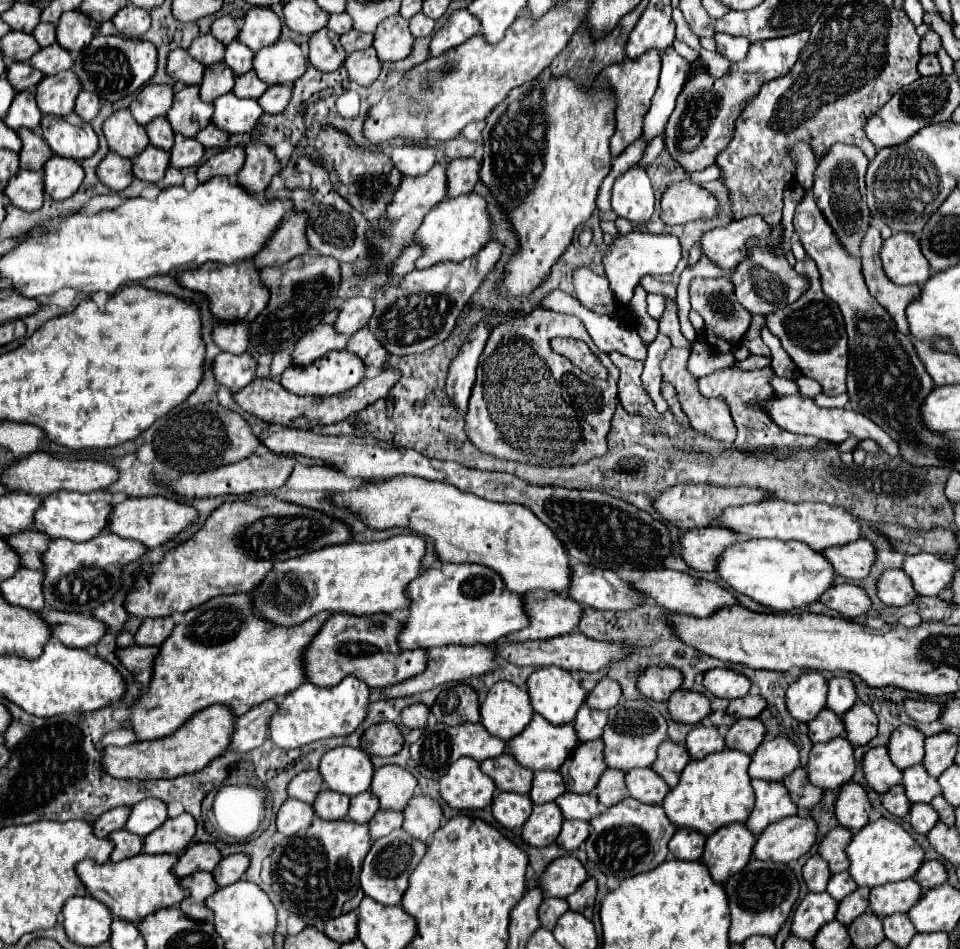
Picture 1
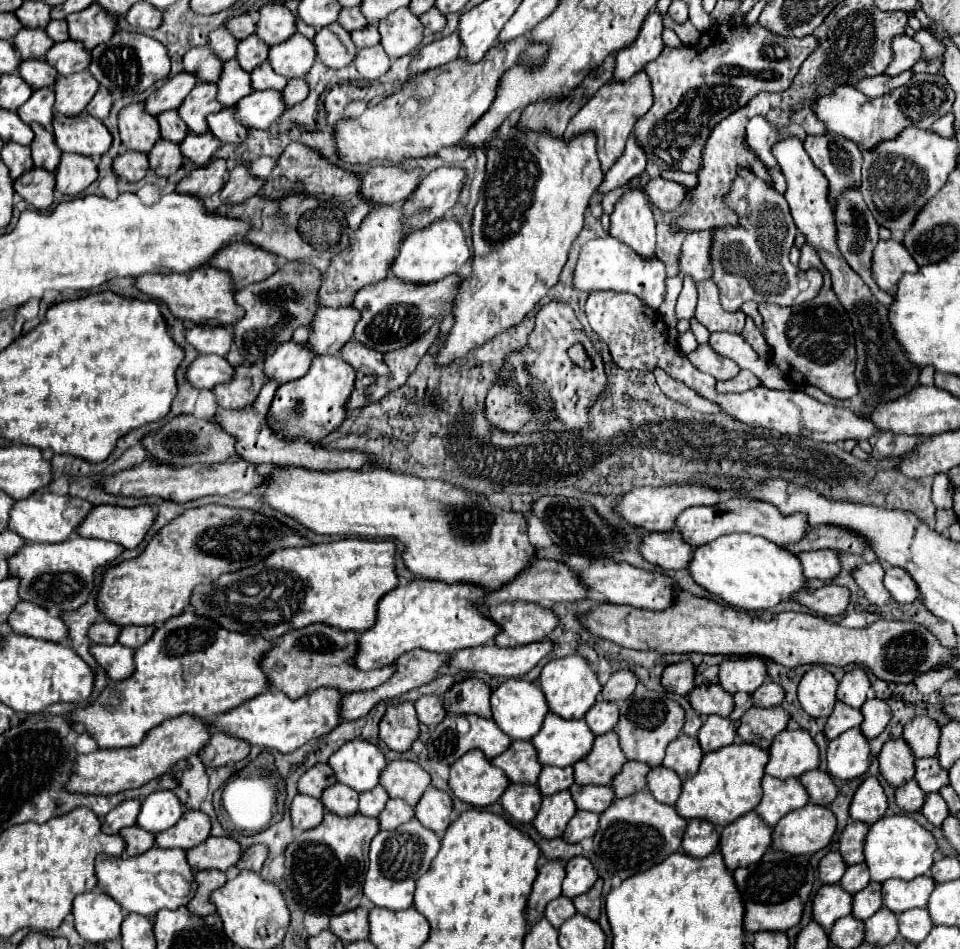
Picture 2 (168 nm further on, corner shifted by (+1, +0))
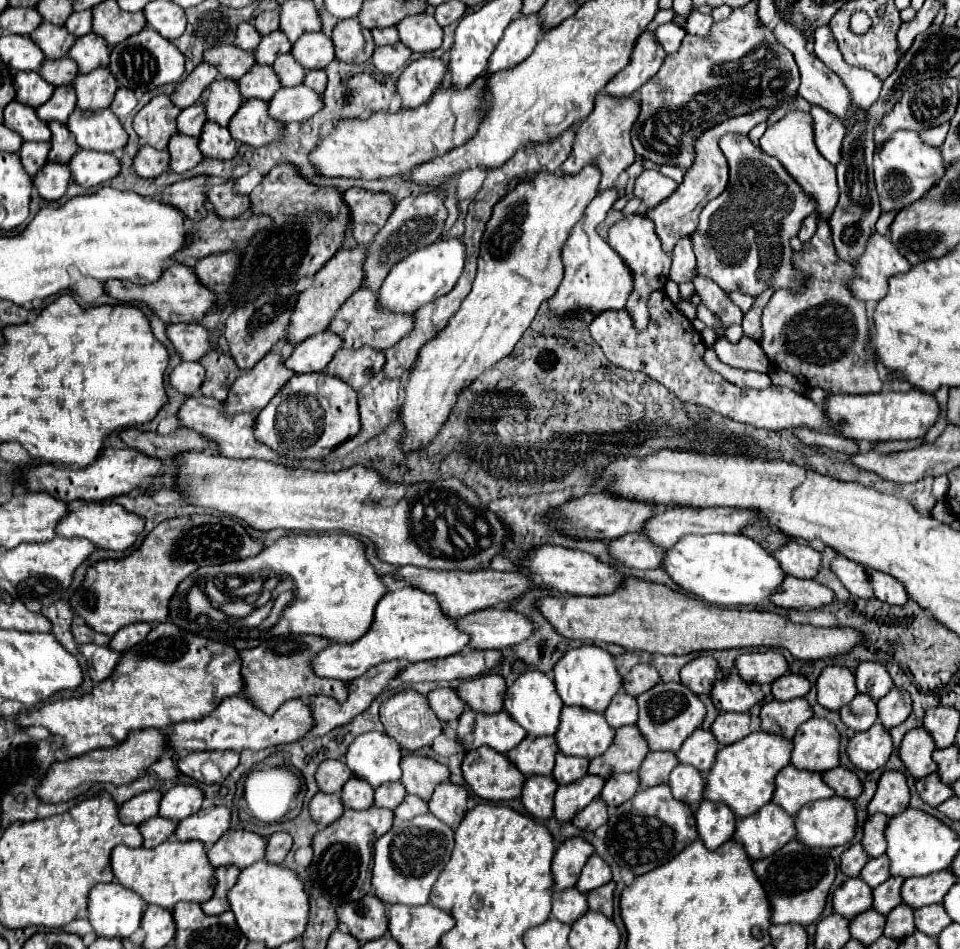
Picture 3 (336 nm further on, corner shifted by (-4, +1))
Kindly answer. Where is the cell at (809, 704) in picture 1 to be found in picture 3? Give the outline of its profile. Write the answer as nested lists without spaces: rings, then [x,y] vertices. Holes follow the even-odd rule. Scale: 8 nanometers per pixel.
[[[827,665],[821,671],[815,687],[817,687],[817,703],[831,711],[839,711],[857,695],[853,673],[847,667],[839,665]]]

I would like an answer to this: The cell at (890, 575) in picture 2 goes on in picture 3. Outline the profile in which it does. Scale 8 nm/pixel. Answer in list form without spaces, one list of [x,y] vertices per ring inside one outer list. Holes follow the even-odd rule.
[[[871,571],[871,583],[875,597],[879,601],[885,601],[889,605],[905,605],[907,603],[907,591],[905,587],[891,575],[881,573],[881,571]]]

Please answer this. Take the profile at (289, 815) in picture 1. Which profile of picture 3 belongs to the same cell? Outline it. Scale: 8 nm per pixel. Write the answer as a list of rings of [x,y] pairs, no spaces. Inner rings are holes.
[[[315,793],[315,797],[309,801],[309,813],[311,819],[317,823],[319,829],[325,829],[329,823],[341,817],[343,813],[343,803],[339,795],[327,795],[327,793]]]

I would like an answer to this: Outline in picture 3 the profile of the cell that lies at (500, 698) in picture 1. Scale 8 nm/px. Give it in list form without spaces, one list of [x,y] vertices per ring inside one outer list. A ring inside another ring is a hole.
[[[527,671],[525,675],[517,677],[515,683],[505,693],[505,711],[533,737],[553,735],[559,727],[559,713],[561,713],[561,699],[553,687],[553,679],[541,675],[537,671]]]

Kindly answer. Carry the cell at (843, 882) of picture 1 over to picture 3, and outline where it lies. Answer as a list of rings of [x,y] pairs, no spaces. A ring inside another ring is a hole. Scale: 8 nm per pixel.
[[[885,855],[869,859],[867,865],[861,869],[859,875],[869,887],[877,887],[881,881],[889,879],[889,859],[885,859]]]

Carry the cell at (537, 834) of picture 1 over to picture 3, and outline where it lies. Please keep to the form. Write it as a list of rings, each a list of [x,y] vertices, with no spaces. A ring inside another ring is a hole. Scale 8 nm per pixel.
[[[585,775],[577,783],[571,783],[569,787],[559,787],[555,793],[555,807],[553,817],[559,823],[569,823],[573,815],[577,815],[587,803],[591,803],[603,787],[603,779],[595,775]]]

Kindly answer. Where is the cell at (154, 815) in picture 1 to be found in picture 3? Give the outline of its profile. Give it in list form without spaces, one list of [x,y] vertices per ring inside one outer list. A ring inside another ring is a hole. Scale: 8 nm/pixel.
[[[175,785],[163,793],[159,803],[159,817],[181,821],[203,805],[203,793],[195,785]]]

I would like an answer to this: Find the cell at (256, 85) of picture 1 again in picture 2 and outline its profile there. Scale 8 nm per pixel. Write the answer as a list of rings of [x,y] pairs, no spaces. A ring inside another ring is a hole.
[[[268,60],[264,64],[260,64],[254,72],[252,72],[252,86],[256,90],[268,90],[268,88],[274,88],[274,90],[284,90],[284,84],[288,84],[288,80],[280,74],[276,74],[272,70],[272,64],[268,64]]]

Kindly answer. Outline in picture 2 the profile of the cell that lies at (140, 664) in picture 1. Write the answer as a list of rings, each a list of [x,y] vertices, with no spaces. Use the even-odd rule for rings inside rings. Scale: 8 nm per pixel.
[[[122,644],[112,646],[92,646],[90,648],[96,662],[104,668],[106,676],[110,680],[124,680],[124,676],[130,676],[134,672],[134,650],[124,648]]]

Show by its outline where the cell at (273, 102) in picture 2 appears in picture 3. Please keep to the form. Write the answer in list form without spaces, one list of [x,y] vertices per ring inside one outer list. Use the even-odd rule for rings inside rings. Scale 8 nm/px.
[[[305,85],[281,87],[269,101],[269,115],[281,123],[305,121],[321,109],[321,95]]]

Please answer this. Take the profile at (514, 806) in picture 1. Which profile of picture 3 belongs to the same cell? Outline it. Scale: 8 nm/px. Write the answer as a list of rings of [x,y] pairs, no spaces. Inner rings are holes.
[[[529,777],[523,785],[521,803],[533,817],[549,819],[553,815],[553,791],[557,791],[557,783],[551,777]]]

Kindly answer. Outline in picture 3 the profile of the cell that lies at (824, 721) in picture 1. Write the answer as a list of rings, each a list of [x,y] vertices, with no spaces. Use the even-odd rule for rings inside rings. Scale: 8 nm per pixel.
[[[855,695],[851,703],[841,707],[841,721],[847,729],[865,731],[877,721],[877,707],[869,695]]]

